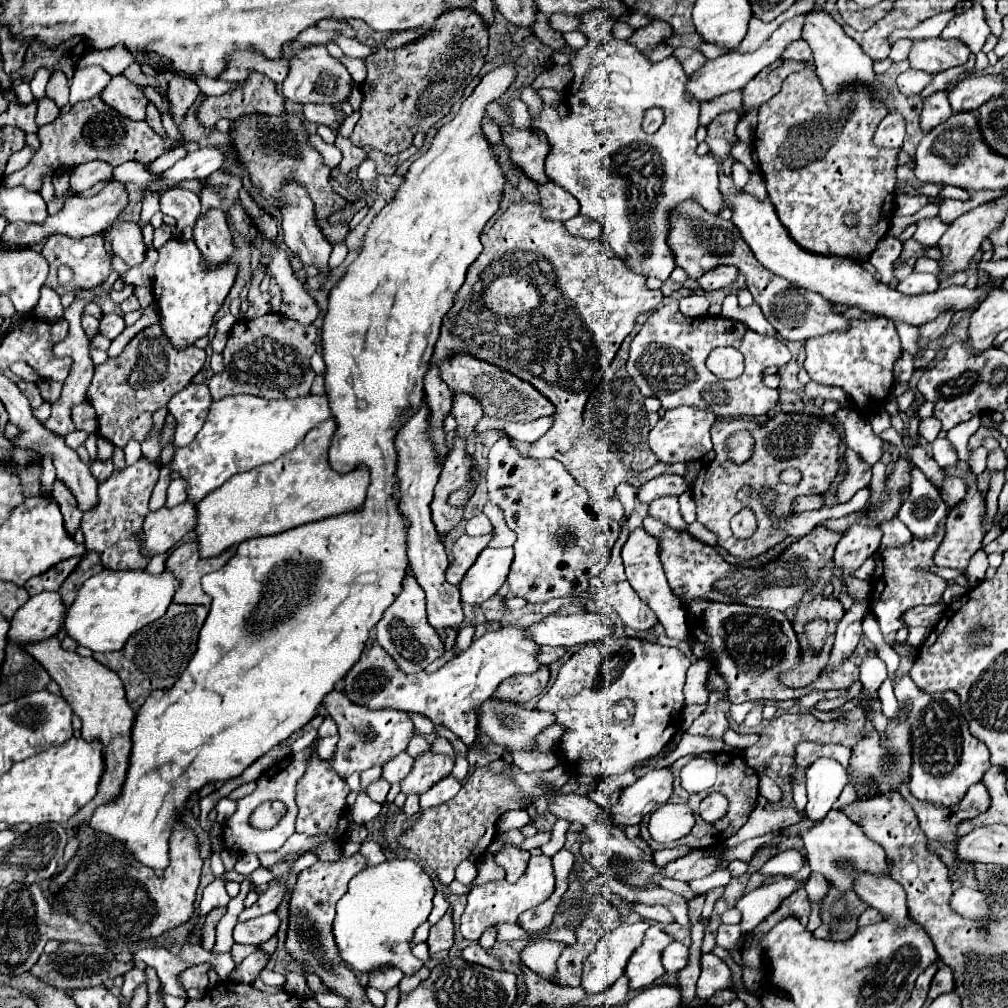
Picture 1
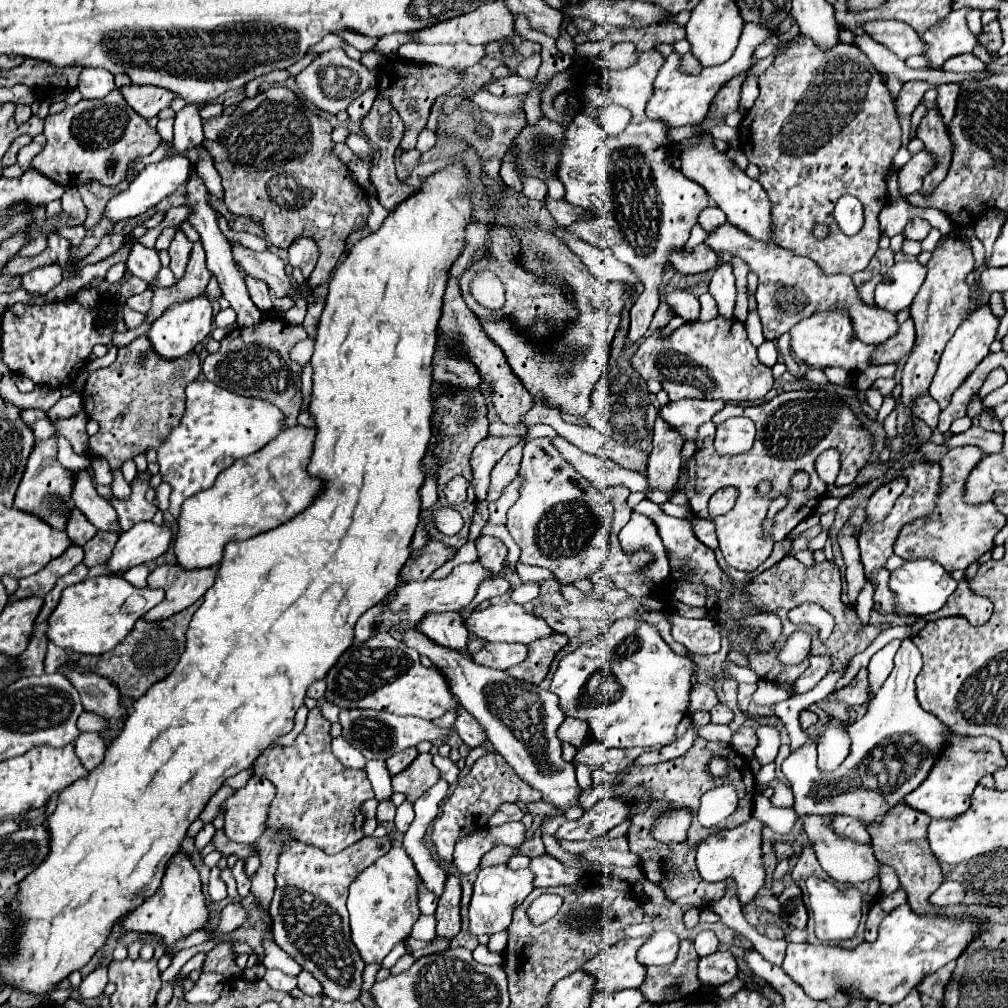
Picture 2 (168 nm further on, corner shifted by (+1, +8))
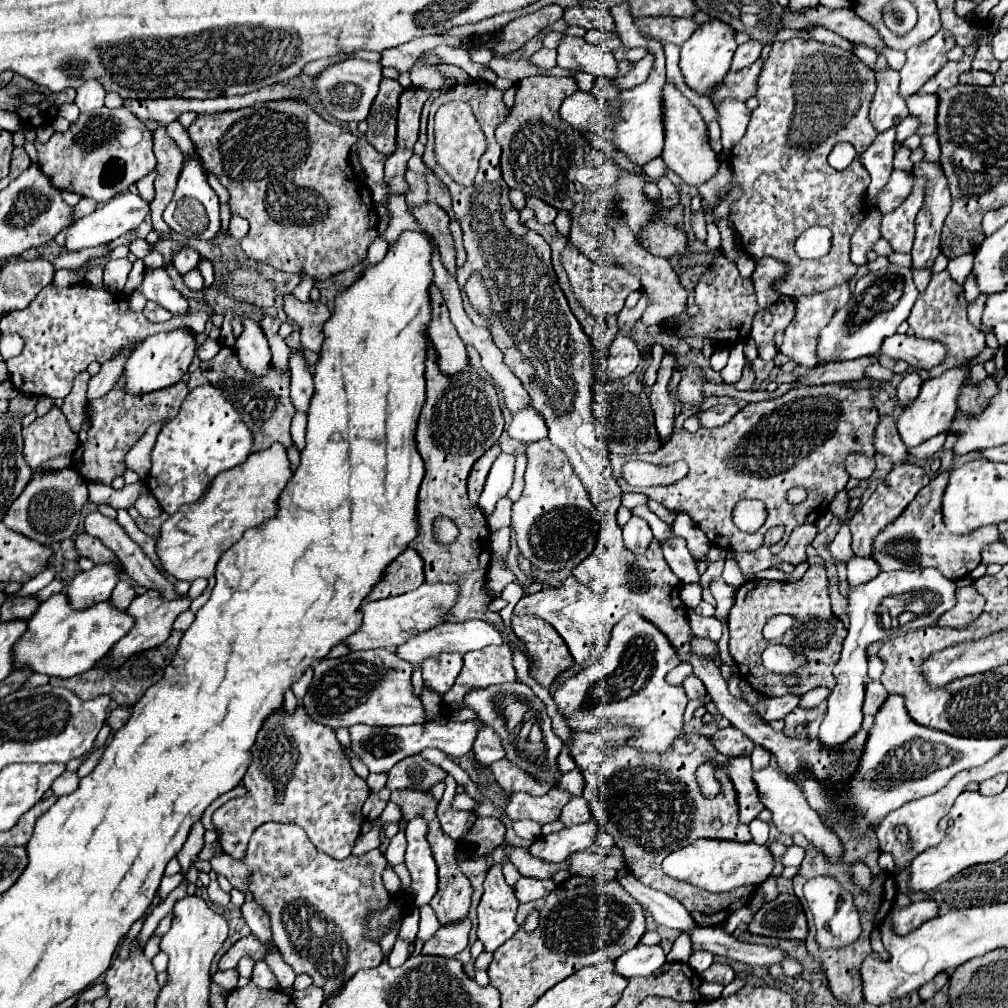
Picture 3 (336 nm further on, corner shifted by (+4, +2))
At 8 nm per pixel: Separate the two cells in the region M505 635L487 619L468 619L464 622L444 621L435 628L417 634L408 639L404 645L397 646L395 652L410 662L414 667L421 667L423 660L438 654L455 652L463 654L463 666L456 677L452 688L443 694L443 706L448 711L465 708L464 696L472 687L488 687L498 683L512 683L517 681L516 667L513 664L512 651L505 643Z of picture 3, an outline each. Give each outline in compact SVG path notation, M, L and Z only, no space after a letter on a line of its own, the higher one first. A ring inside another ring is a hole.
M468 619L464 622L455 623L444 621L443 624L408 639L408 642L405 642L404 645L397 646L395 652L399 653L403 660L410 662L414 667L421 667L423 660L438 654L455 652L464 655L491 645L505 645L505 637L499 627L495 626L495 623L487 621L487 619Z
M491 645L463 655L463 666L452 688L443 694L443 706L448 711L465 708L464 696L472 687L488 687L517 681L512 651L508 645Z

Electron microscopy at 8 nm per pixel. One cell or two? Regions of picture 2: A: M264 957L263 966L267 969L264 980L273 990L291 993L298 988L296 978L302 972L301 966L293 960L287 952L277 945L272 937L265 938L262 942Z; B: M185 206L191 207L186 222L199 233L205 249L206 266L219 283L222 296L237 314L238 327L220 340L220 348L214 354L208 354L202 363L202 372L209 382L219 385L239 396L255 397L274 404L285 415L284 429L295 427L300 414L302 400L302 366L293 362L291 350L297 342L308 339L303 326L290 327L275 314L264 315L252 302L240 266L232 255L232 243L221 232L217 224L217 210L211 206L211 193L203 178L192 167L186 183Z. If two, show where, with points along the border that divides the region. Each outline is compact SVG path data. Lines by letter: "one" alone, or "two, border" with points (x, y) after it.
A: two, border (267, 969), (276, 968), (296, 976)
B: two, border (265, 316), (254, 328), (238, 327)

